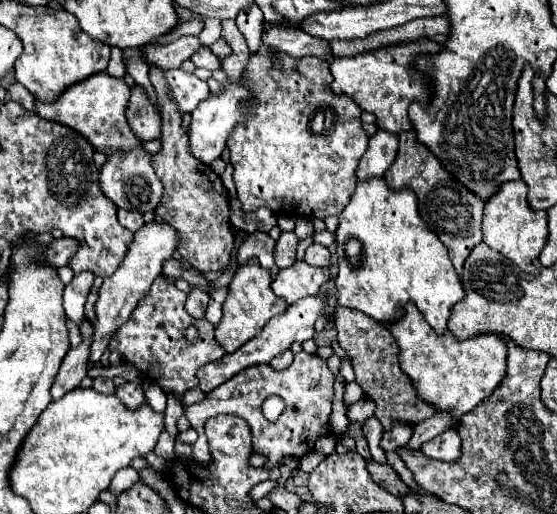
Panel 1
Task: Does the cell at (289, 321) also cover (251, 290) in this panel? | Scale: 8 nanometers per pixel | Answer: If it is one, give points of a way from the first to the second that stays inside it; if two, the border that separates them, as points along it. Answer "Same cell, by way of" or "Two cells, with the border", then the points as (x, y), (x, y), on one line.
Two cells, with the border (238, 350), (238, 348), (247, 344), (248, 340), (260, 335), (266, 324), (272, 318), (283, 314), (288, 309), (288, 306)

